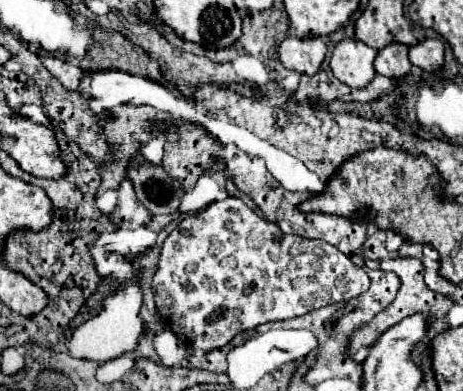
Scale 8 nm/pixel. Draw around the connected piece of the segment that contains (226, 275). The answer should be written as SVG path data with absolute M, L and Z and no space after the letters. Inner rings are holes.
M237 197L215 201L207 209L185 217L163 241L159 265L153 275L153 295L159 315L183 345L201 353L221 349L235 335L253 331L263 323L299 317L331 303L355 299L367 289L367 273L333 245L285 235L275 223L259 217Z

